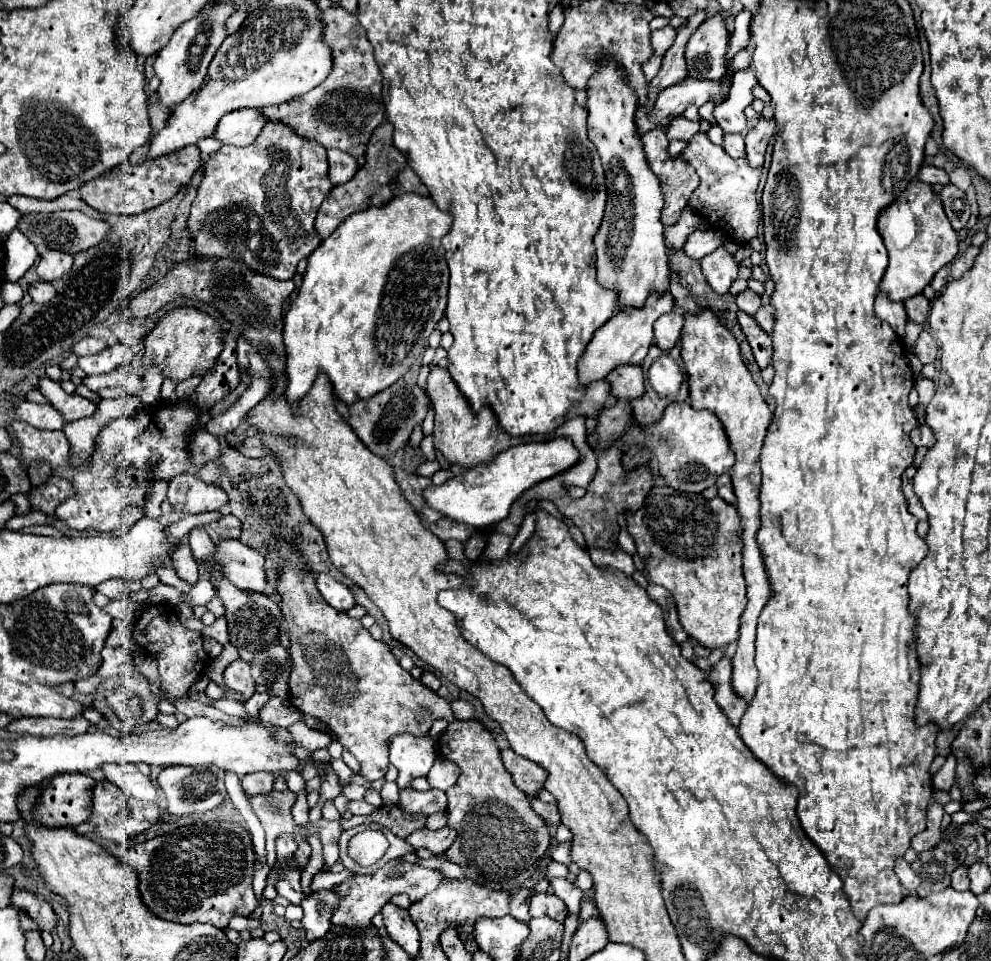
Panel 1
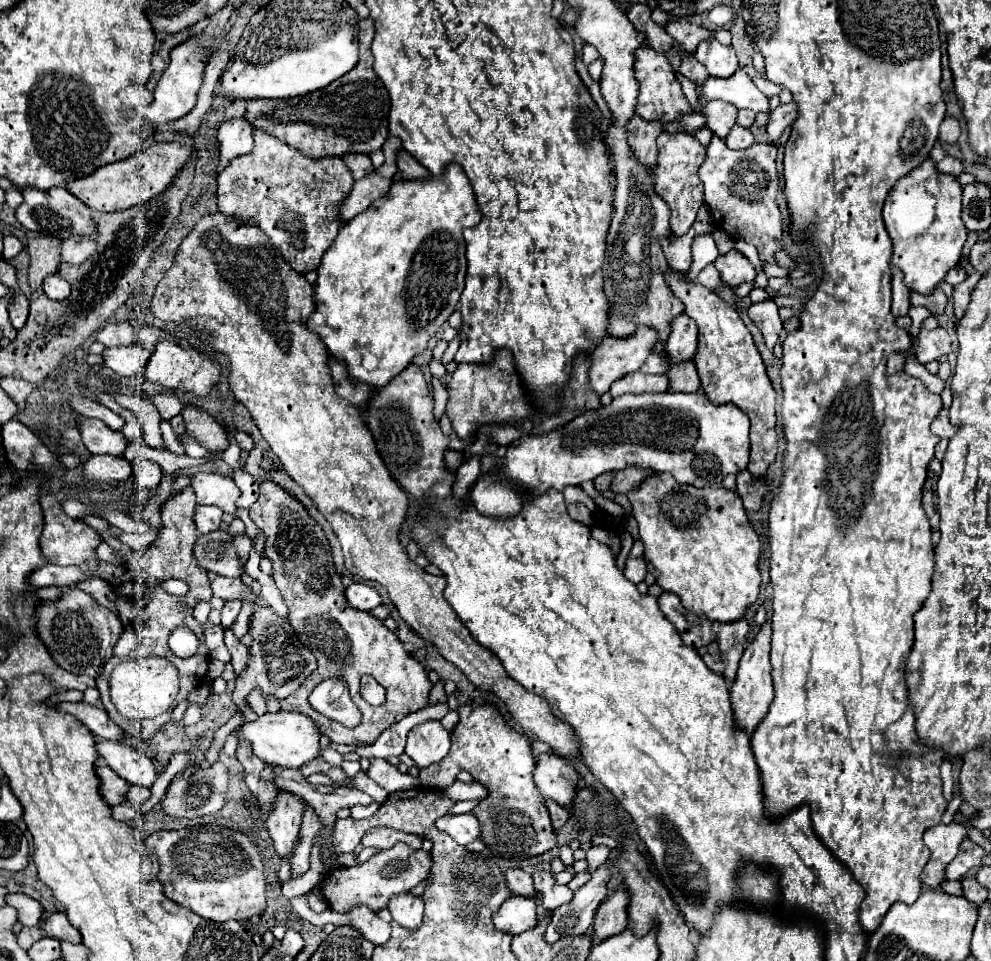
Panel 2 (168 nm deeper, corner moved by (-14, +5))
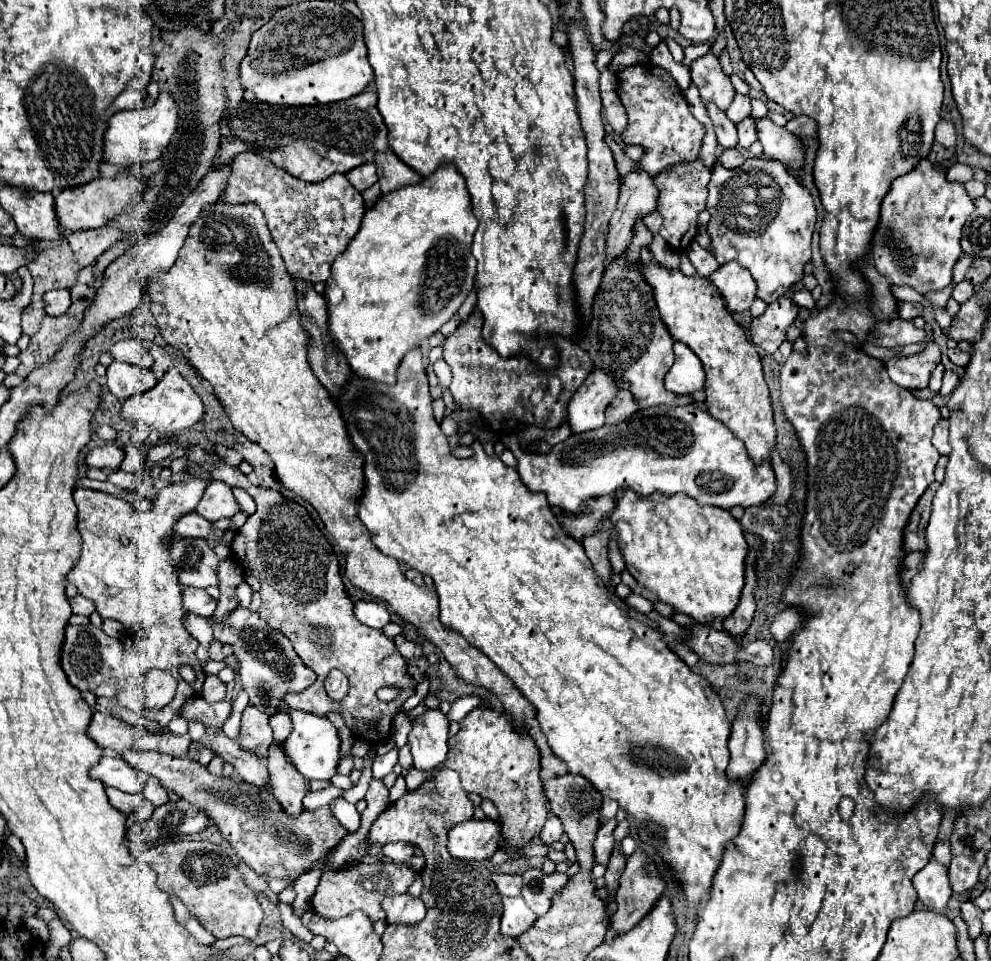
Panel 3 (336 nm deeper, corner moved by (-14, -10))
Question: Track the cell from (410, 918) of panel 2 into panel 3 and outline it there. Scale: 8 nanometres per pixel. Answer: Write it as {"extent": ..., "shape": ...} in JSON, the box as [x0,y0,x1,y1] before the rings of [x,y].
{"extent":[380,893,426,923],"shape":[[[410,893],[384,897],[380,905],[386,911],[386,923],[418,923],[426,915],[422,899],[416,899]]]}

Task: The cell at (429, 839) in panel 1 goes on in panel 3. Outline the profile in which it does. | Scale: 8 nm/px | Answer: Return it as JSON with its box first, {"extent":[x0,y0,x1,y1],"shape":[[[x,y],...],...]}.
{"extent":[448,819,502,861],"shape":[[[470,819],[468,823],[460,823],[454,827],[452,833],[448,833],[448,853],[454,859],[464,859],[464,861],[484,861],[490,859],[496,849],[502,845],[502,835],[500,835],[500,825],[492,819]]]}

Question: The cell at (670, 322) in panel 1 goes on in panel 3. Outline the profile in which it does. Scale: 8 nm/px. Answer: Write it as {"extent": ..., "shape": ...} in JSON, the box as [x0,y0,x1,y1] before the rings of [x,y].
{"extent":[666,343,704,395],"shape":[[[684,343],[674,345],[674,365],[666,375],[666,389],[674,395],[690,395],[704,389],[704,369],[700,359]]]}

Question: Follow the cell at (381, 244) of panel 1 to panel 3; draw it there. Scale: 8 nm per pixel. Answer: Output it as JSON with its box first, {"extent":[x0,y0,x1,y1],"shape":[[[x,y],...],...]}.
{"extent":[326,163,478,383],"shape":[[[442,163],[432,175],[424,177],[418,185],[406,185],[400,187],[396,191],[390,191],[386,195],[382,195],[376,203],[376,207],[372,207],[370,211],[366,211],[364,219],[362,219],[362,227],[356,233],[356,237],[352,239],[352,243],[346,247],[344,253],[340,253],[332,265],[332,275],[326,281],[326,298],[328,303],[328,311],[330,311],[330,327],[332,327],[332,337],[336,339],[336,343],[340,343],[340,351],[344,351],[344,357],[348,359],[350,367],[354,373],[358,373],[364,379],[372,379],[376,383],[396,383],[396,369],[404,357],[404,353],[408,353],[412,347],[418,347],[424,339],[428,339],[432,333],[436,333],[448,319],[452,319],[452,315],[458,311],[458,307],[464,303],[466,295],[472,291],[474,287],[474,277],[476,277],[476,259],[470,251],[472,247],[472,237],[474,231],[478,227],[478,219],[472,213],[472,201],[470,201],[470,193],[466,189],[466,181],[462,177],[462,173],[452,165],[452,163]]]}

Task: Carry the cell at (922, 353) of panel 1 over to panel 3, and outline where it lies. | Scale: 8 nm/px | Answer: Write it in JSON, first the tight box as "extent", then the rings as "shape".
{"extent":[886,343,940,391],"shape":[[[928,343],[922,353],[886,361],[886,371],[896,385],[912,391],[928,387],[928,379],[936,363],[940,363],[940,347],[936,343]]]}

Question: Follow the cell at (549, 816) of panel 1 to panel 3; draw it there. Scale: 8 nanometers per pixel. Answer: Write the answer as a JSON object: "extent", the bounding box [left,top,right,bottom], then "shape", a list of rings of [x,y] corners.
{"extent":[540,817,564,845],"shape":[[[550,817],[550,819],[544,823],[542,831],[540,831],[540,839],[542,839],[546,845],[552,845],[552,843],[560,841],[562,835],[564,835],[564,827],[562,827],[562,823],[560,823],[558,817]]]}

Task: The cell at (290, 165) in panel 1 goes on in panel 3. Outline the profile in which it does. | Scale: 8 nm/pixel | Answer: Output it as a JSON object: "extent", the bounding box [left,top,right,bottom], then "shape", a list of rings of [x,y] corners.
{"extent":[222,153,364,283],"shape":[[[240,153],[234,157],[222,199],[232,205],[256,203],[264,211],[288,273],[308,283],[328,279],[336,255],[348,247],[364,217],[364,199],[350,185],[346,175],[336,173],[320,183],[306,183],[256,153]]]}

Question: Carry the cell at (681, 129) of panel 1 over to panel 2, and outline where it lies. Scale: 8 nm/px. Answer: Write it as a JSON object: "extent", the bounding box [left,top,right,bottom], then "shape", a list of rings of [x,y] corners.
{"extent":[706,102,738,138],"shape":[[[720,102],[718,106],[708,104],[708,108],[706,108],[706,118],[708,118],[706,126],[714,134],[718,134],[720,138],[726,138],[730,128],[736,124],[736,112],[738,112],[736,108],[732,108],[730,104],[724,104],[724,102]]]}

